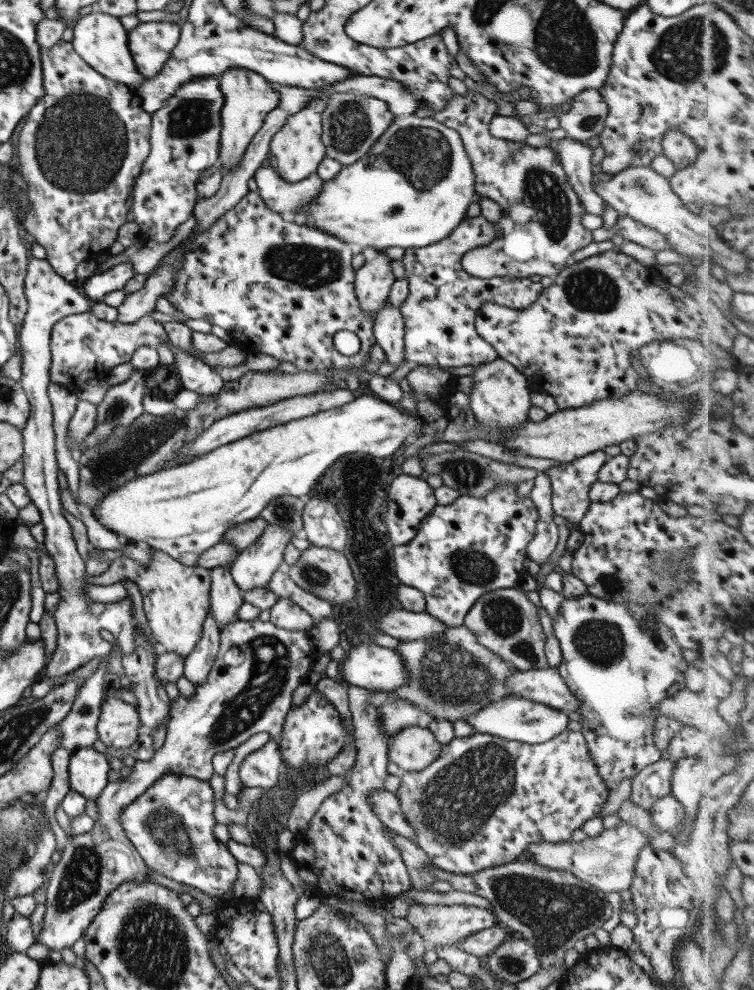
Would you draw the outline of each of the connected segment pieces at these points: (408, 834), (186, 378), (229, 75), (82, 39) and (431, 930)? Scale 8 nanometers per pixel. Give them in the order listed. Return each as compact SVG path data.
M374 790L370 794L370 805L382 823L396 835L416 843L417 835L406 817L400 811L400 803L396 794L386 790Z
M173 345L171 350L174 353L176 369L178 369L183 388L200 395L218 394L224 388L225 382L219 369L204 364L200 359L186 354L184 350L181 351Z
M246 69L228 70L218 78L220 91L224 98L221 111L221 134L219 162L222 173L228 173L242 160L254 136L263 126L266 116L278 107L280 96L266 84L266 80L256 72Z
M98 11L79 17L73 28L71 43L74 50L91 67L108 80L124 84L135 90L144 82L137 72L128 44L128 33L119 17Z
M422 903L411 904L405 919L414 926L416 932L422 936L429 946L458 944L471 934L490 928L498 923L497 918L490 909L462 904L444 906L424 905Z

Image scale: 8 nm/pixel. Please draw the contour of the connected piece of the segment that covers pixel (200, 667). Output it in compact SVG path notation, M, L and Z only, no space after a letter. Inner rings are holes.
M211 608L203 628L202 639L198 640L194 650L184 658L183 662L183 676L194 686L206 683L219 651L221 628L213 618Z

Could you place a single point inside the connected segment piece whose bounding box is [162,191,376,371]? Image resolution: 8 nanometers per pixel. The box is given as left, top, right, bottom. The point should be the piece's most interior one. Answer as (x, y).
(279, 287)

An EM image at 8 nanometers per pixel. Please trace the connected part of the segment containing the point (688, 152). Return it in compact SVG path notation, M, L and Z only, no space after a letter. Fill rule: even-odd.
M671 129L662 140L663 154L672 160L676 169L691 166L698 157L698 148L684 132Z

